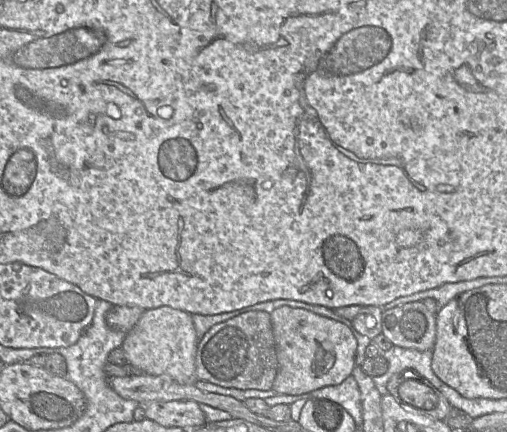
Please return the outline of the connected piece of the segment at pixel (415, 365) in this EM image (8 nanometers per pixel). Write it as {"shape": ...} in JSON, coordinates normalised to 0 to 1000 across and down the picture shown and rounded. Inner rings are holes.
{"shape":[[[775,799],[767,810],[753,815],[753,822],[765,836],[767,852],[763,861],[751,870],[738,873],[736,882],[750,912],[765,912],[763,887],[769,875],[783,863],[799,856],[822,859],[824,866],[854,884],[854,875],[864,870],[852,854],[854,813],[826,813],[815,806],[795,806]]]}

